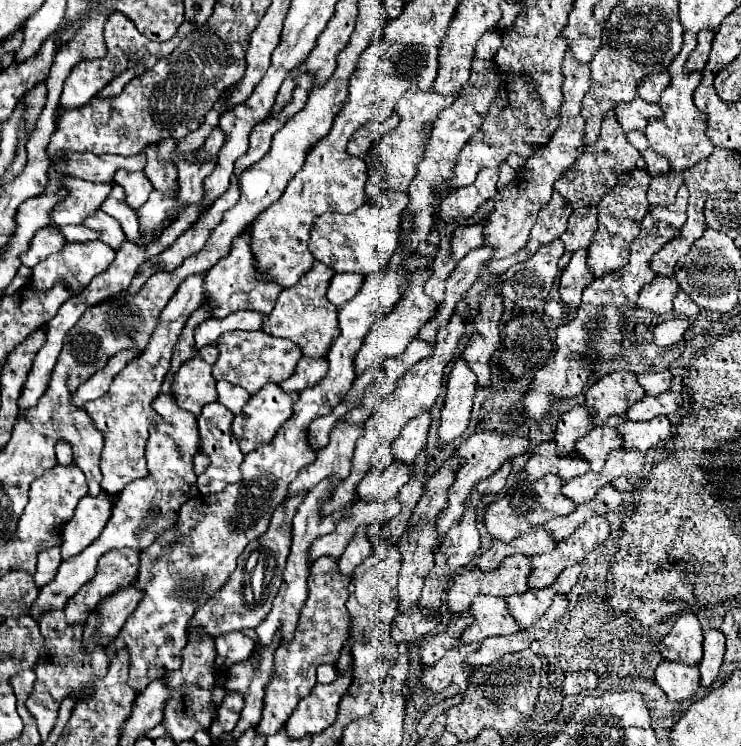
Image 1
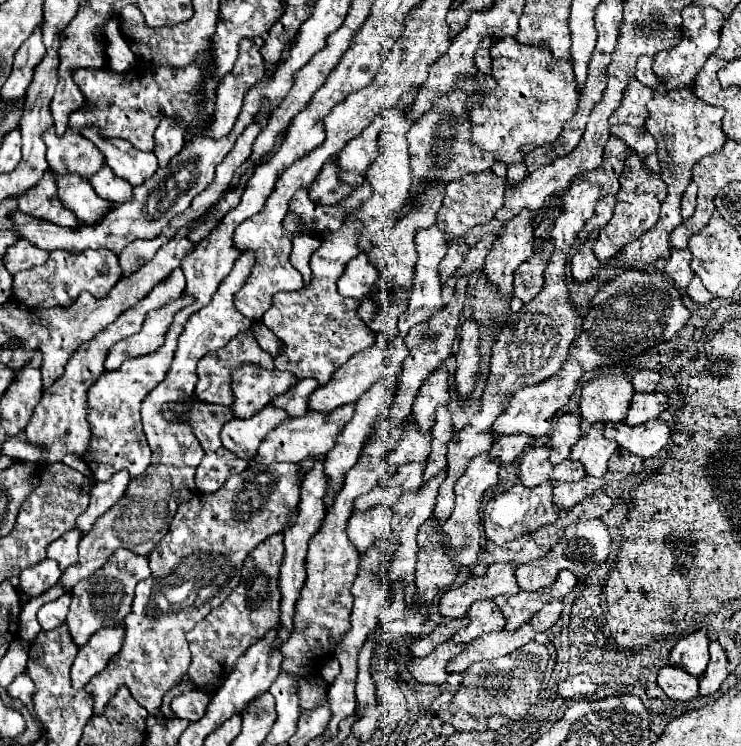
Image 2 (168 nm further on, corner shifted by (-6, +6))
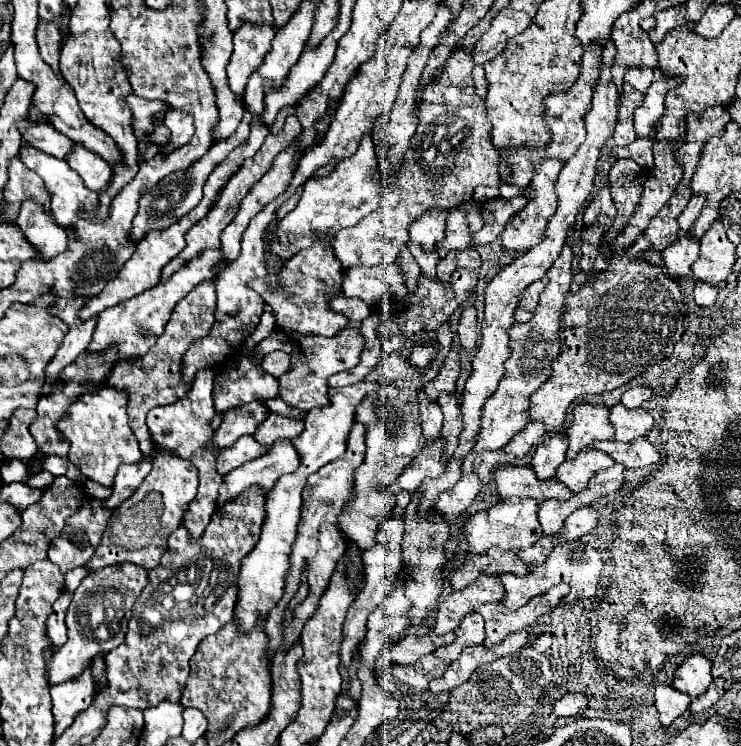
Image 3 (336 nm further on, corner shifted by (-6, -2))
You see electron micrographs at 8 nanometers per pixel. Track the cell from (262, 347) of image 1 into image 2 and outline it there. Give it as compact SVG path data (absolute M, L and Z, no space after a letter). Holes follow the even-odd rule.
M242 364L232 372L232 392L236 396L232 408L236 418L248 418L262 410L274 396L296 384L296 376L284 370L266 370L258 364Z

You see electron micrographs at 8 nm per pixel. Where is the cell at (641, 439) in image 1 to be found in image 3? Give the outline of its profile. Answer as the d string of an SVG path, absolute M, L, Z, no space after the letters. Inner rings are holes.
M646 436L642 440L634 440L630 444L618 444L614 440L606 440L606 442L598 442L592 446L594 450L602 450L608 456L612 456L616 462L622 462L626 466L626 470L640 470L640 468L648 468L650 462L658 460L658 452L656 448L646 440Z

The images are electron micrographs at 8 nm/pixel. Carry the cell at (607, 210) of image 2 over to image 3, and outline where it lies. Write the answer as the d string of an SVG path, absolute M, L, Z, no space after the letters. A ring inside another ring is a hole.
M604 186L600 188L592 198L590 198L590 204L586 206L584 214L582 214L582 220L586 226L590 226L598 214L606 214L606 216L616 216L616 208L614 208L614 202L612 202L612 196L610 196L610 186Z

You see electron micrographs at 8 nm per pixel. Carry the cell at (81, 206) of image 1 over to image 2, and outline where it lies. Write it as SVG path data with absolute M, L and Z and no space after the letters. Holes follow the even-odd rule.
M48 170L34 188L26 190L20 196L18 208L22 208L22 212L30 216L42 216L44 220L50 220L54 224L66 224L74 228L78 224L78 218L74 212L62 206L58 198L58 182L54 178L56 176Z

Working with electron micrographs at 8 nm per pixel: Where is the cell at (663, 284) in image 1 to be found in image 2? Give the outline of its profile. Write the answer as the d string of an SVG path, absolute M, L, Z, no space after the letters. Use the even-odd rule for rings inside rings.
M672 250L670 258L656 261L655 267L660 274L680 282L680 288L686 288L694 276L690 268L691 260L692 254L688 250Z

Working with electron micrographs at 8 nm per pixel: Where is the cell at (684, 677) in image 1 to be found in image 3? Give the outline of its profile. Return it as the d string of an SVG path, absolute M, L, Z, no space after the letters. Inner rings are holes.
M666 684L656 686L656 710L660 716L660 722L664 728L668 728L678 716L684 714L684 710L690 706L690 696L682 696L682 692L674 692L674 688Z

